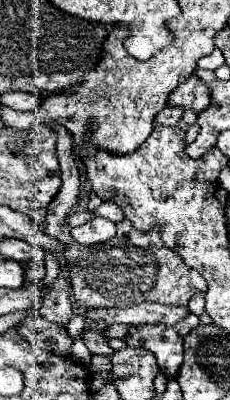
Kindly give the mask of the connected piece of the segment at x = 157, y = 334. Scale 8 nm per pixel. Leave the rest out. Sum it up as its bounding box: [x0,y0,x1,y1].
[123,314,199,380]

